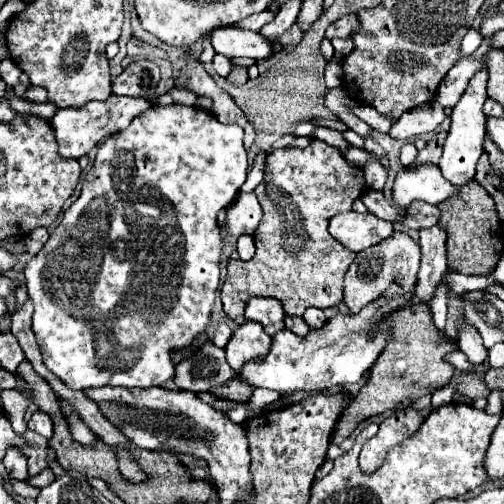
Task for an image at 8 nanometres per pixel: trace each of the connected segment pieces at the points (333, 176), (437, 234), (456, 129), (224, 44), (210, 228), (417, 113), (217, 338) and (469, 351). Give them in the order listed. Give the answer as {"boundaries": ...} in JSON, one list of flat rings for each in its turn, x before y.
{"boundaries":[[[312,141,306,149,276,149,266,157,266,171,264,181,254,191,262,209,264,217,254,233,254,245,256,255,250,261,228,261,228,275,222,285,220,297,224,305,224,313,228,319,242,325,246,321,244,307,248,299,252,297,274,297,280,299,286,315,298,315,302,317,308,307,328,309,336,307,342,301,342,283,344,273,348,271,350,263,354,261,356,253,340,245,330,233,328,233,328,221,338,215,352,209,352,203,364,195,368,185,364,179,364,169,350,165,344,155,330,147,324,141]],[[440,225,420,231,420,247,422,247,422,265,416,283,416,299,430,305,436,287,442,281,442,275,448,271,446,265,446,233]],[[482,69,480,73,474,73,472,81,468,83,468,89,464,91,462,99,458,101,458,105,452,109,452,115,450,115,452,127,450,127,450,133,444,141,440,171,442,171,444,179,450,181,452,185,464,185,470,179,474,179,476,163,478,163,478,157,482,155,482,141,484,141,484,135,486,135,486,129,484,129,486,115,482,113,482,105,488,99,486,81,488,81,488,71,486,69]],[[222,27,214,31,212,47,216,53,226,57,252,57,264,59,272,55,272,45,268,39,254,31,242,31,232,27]],[[166,105,166,107,150,107,138,117,132,119,132,123,110,135,98,149,92,169,86,175,86,181,82,183,80,197,64,211,60,225,54,229,46,245,34,259,24,267,26,275,26,287,30,301,34,305,32,315,32,331,36,335,40,353,44,357,46,367,58,375,70,389,88,389,88,387,102,387,102,385,120,385,120,387,162,387,168,379,174,377,176,365,172,363,174,351,192,345,192,341,206,329,212,305,220,281,220,255,224,249,224,237,222,229,216,223,218,211,232,205,236,199,242,183,246,181,246,149,242,145,244,131,236,125,224,125,216,121,216,117,204,109,198,107,186,107,186,105]],[[428,103,422,107,416,107,410,113,404,113,404,117,400,117,388,131,390,137,396,139,410,139,416,135,424,135,430,131,436,131,436,127,444,121,444,109,440,105]],[[218,323,216,325,216,331,214,331,214,337,212,337,212,343,216,343,220,349,224,349,226,347,226,343,230,341,230,337,232,337,232,329,226,325,226,323]],[[464,319,456,321,456,331,458,331,458,349,468,357,468,361,474,365,484,363,488,357,488,349,484,347,480,333,472,325,466,325]]]}

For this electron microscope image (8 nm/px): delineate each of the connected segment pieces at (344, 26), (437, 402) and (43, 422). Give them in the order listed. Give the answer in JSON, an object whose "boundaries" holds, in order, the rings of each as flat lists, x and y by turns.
{"boundaries":[[[346,15,326,29,326,39,334,39,334,37,346,39,346,37,352,37,354,33,358,33,358,31,360,31,360,21,356,21,354,15]],[[446,387,446,389,438,389,434,395,432,395,432,407,436,409,436,407,442,407,442,405,446,405,446,403,450,403,452,401,452,387]],[[34,411,30,421,28,421,28,429,46,437,46,439,50,439,52,437,52,419,42,411]]]}

